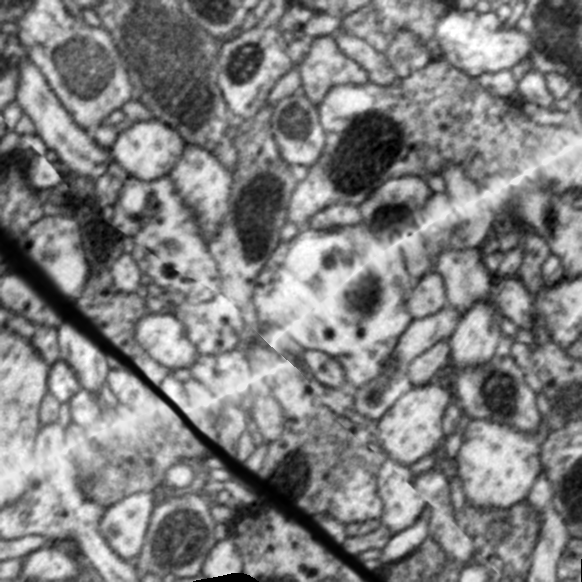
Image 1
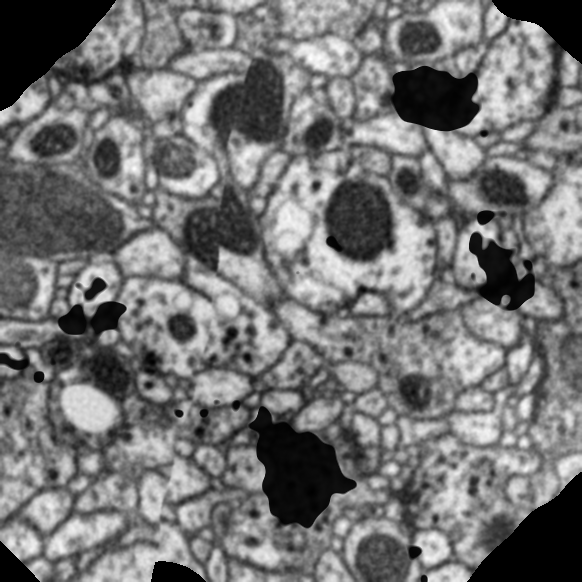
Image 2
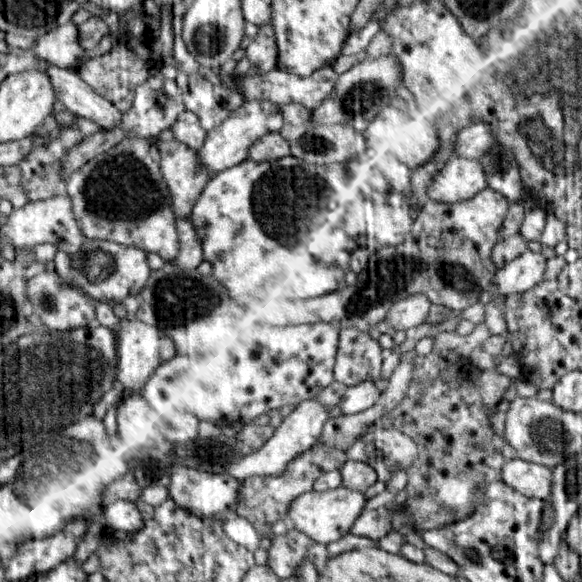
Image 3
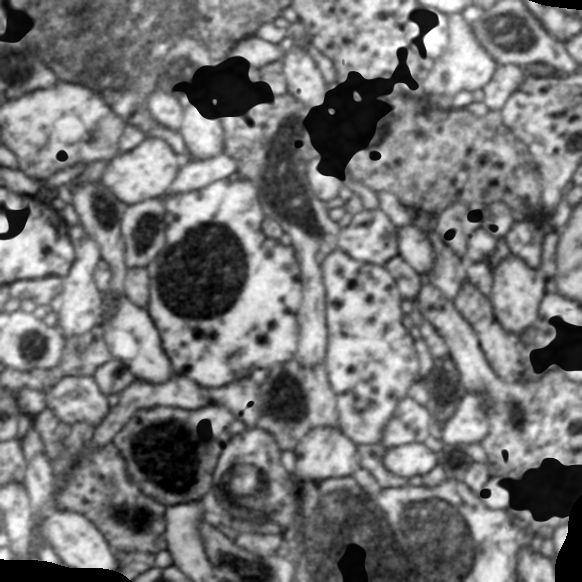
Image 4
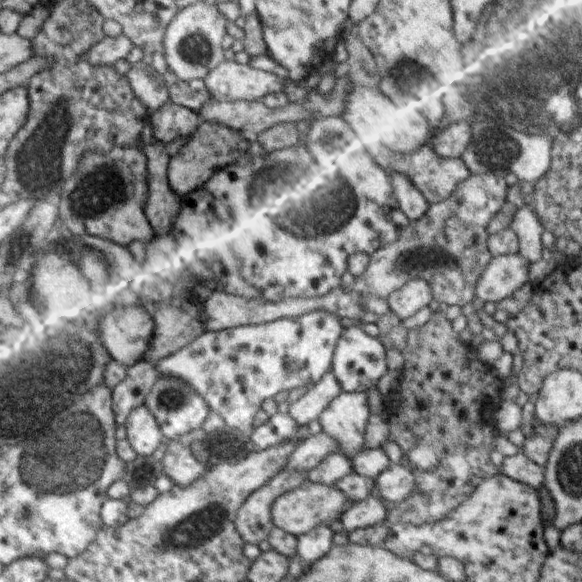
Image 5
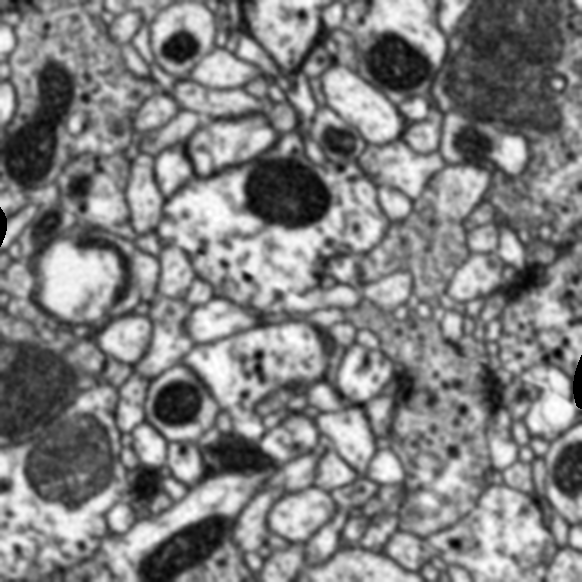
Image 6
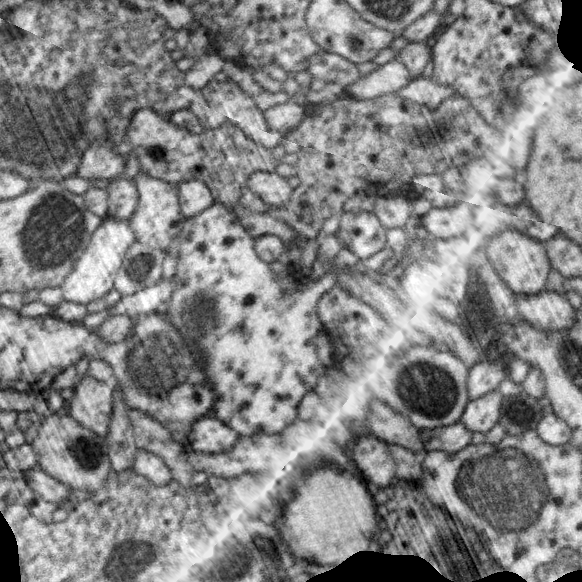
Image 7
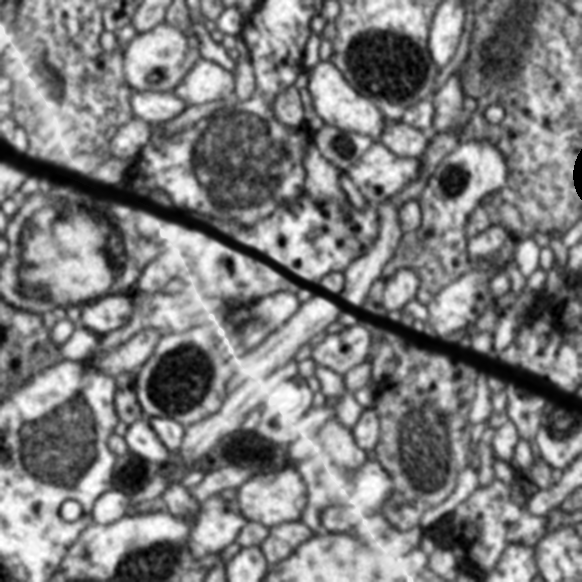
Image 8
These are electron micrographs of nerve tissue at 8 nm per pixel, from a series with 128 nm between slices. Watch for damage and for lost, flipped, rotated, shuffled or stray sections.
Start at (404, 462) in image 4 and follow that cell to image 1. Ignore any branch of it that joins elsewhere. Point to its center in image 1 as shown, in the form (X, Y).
(150, 151)

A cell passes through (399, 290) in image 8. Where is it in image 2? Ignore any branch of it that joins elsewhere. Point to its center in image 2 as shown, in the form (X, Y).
(359, 379)

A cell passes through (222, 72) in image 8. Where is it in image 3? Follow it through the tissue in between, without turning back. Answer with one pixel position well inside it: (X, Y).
(280, 88)

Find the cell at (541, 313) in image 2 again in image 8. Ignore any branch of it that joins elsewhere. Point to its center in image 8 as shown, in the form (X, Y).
(407, 142)

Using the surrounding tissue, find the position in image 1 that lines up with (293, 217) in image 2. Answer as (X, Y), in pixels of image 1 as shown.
(309, 254)

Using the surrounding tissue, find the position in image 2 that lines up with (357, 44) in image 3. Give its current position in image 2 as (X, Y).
(515, 140)

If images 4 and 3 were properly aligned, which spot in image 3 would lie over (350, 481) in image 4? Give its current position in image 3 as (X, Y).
(105, 375)

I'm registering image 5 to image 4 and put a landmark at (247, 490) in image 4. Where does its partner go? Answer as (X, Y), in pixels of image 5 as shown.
(83, 275)

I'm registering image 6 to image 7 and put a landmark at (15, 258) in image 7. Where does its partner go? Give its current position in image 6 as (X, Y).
(371, 18)

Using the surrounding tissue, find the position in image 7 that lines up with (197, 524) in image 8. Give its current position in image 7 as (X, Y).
(560, 346)

